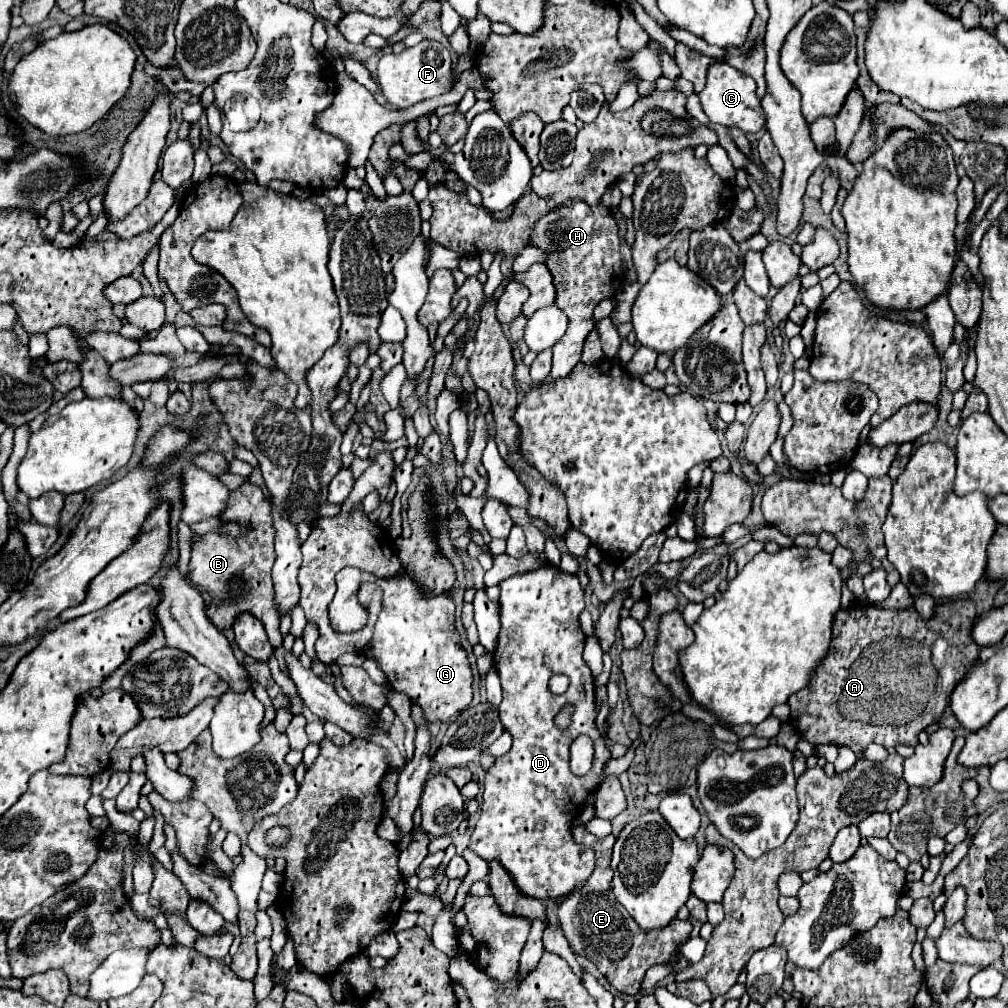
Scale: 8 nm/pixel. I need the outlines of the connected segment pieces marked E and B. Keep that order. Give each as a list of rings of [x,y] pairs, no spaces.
[[[607,836],[603,840],[595,838],[595,856],[597,856],[597,868],[591,878],[595,880],[595,888],[577,890],[577,894],[571,894],[565,898],[565,902],[559,906],[557,916],[563,930],[563,936],[569,940],[569,946],[573,954],[589,958],[597,970],[609,980],[609,984],[627,994],[635,996],[641,990],[641,982],[645,978],[645,972],[655,964],[667,964],[671,958],[679,958],[679,944],[689,940],[689,934],[693,930],[691,922],[673,920],[665,930],[655,930],[651,934],[645,934],[637,922],[625,912],[625,908],[615,900],[611,890],[611,848],[615,844],[615,836]]]
[[[245,482],[237,490],[233,490],[229,494],[227,508],[221,514],[221,518],[227,518],[225,522],[241,524],[245,532],[239,534],[237,538],[231,538],[221,532],[203,534],[201,540],[193,542],[187,576],[193,584],[197,584],[203,592],[211,596],[209,604],[211,608],[207,606],[205,612],[213,626],[217,626],[219,630],[233,628],[237,616],[249,612],[263,622],[269,642],[275,648],[279,648],[283,644],[283,634],[279,632],[279,614],[275,606],[275,588],[271,580],[271,568],[275,562],[275,548],[273,548],[275,528],[271,509],[270,501],[259,486]]]

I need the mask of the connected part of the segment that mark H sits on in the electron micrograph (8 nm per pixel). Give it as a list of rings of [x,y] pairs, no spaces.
[[[573,198],[563,206],[549,210],[535,222],[535,228],[529,236],[529,244],[541,248],[547,258],[545,266],[553,276],[557,290],[555,304],[567,314],[569,326],[563,338],[553,346],[553,368],[551,376],[563,378],[573,370],[581,358],[583,342],[587,334],[595,328],[593,308],[603,300],[617,294],[617,288],[623,284],[623,260],[619,254],[619,234],[613,212],[603,206],[589,206],[585,200]]]

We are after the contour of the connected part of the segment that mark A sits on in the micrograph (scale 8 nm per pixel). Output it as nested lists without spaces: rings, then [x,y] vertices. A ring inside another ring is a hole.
[[[955,598],[943,602],[941,606],[937,604],[931,618],[921,618],[913,606],[889,610],[853,604],[847,610],[837,610],[831,624],[833,636],[827,656],[811,674],[809,686],[789,698],[791,724],[813,746],[847,746],[857,754],[857,758],[863,758],[863,748],[869,744],[881,744],[885,748],[897,744],[915,746],[919,742],[919,732],[945,712],[949,694],[979,658],[979,648],[971,638],[975,618],[977,612],[971,598]]]

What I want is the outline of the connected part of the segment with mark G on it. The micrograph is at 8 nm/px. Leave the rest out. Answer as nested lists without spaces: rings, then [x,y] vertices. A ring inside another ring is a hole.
[[[407,572],[387,580],[369,574],[367,582],[375,582],[383,590],[383,610],[365,656],[377,662],[395,692],[405,694],[423,710],[427,724],[447,722],[465,710],[473,698],[471,664],[455,630],[455,602],[447,592],[425,594]]]

